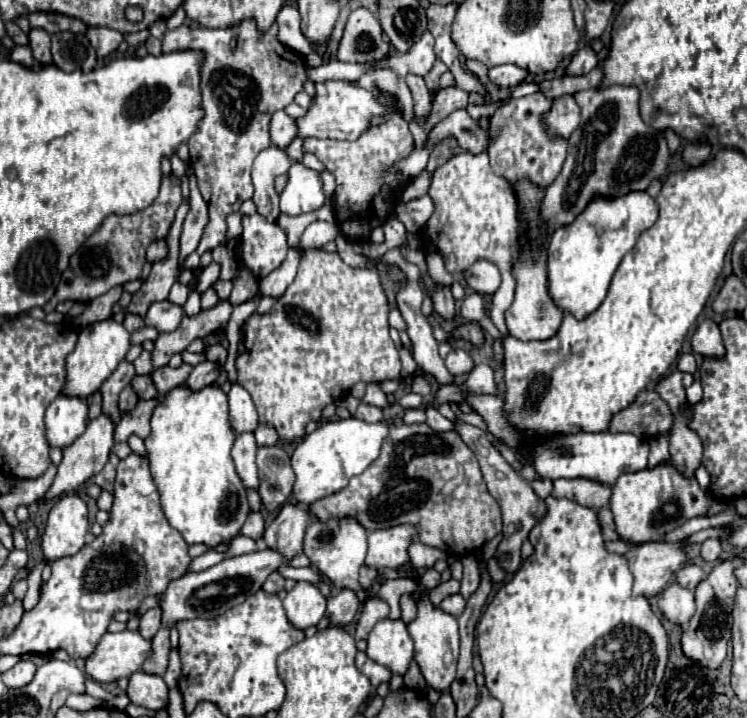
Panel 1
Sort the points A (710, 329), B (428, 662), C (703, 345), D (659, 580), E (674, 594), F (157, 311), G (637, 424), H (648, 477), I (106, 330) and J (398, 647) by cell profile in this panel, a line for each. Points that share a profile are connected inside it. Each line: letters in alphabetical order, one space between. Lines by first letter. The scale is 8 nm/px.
A C
B
D
E
F
G
H
I
J

